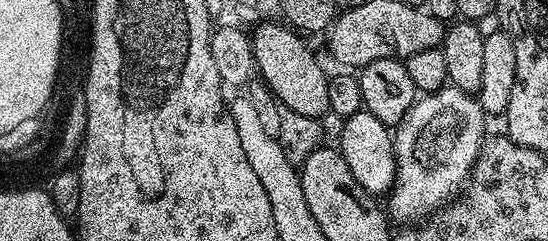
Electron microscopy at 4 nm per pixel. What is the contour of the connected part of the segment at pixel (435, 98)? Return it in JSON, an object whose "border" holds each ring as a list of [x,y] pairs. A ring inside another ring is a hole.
{"border":[[[445,85],[417,98],[412,108],[404,114],[404,120],[395,128],[392,141],[392,148],[396,151],[396,181],[386,196],[386,211],[395,222],[397,219],[400,225],[415,224],[421,217],[431,215],[463,192],[486,138],[484,122],[486,116],[480,108],[479,98],[457,87]]]}

